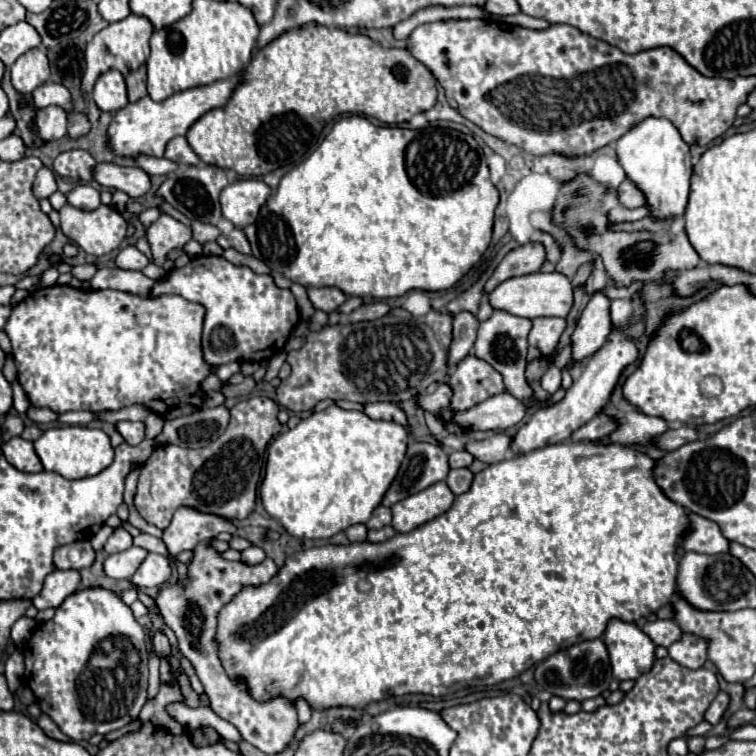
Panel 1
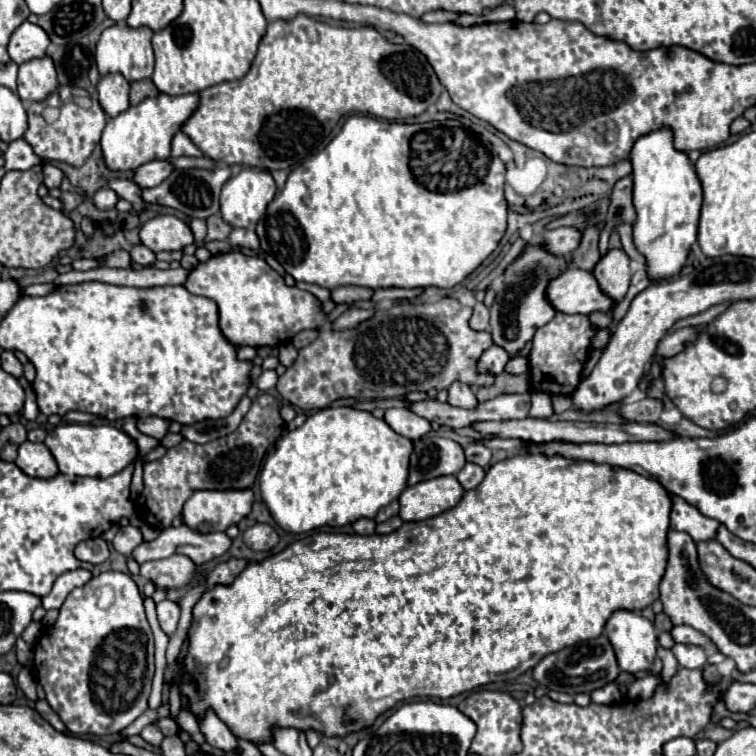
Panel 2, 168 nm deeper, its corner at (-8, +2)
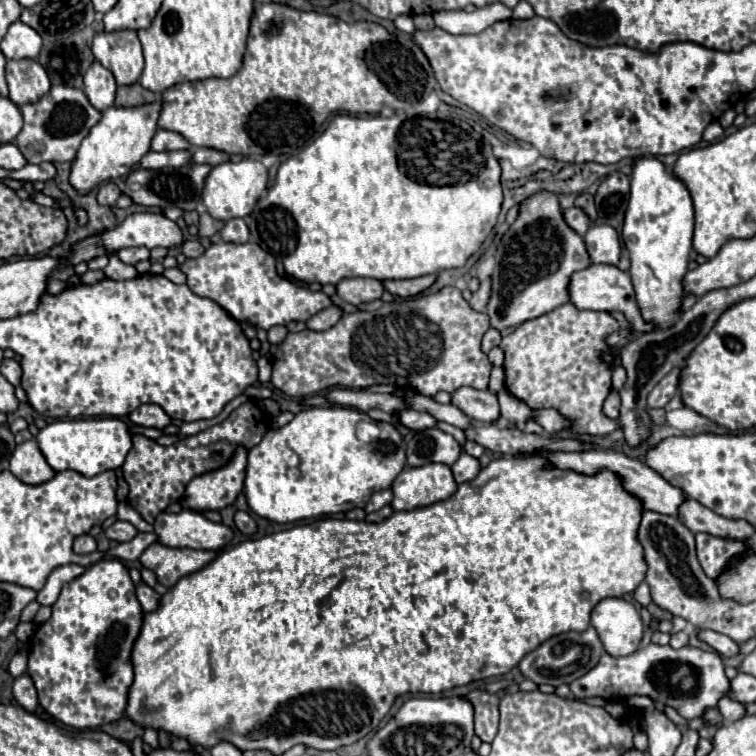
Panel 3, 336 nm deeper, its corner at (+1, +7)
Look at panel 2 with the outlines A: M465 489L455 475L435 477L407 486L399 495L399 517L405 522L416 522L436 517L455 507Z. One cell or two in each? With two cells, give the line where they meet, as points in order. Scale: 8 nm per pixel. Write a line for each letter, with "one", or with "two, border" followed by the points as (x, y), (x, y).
A: one

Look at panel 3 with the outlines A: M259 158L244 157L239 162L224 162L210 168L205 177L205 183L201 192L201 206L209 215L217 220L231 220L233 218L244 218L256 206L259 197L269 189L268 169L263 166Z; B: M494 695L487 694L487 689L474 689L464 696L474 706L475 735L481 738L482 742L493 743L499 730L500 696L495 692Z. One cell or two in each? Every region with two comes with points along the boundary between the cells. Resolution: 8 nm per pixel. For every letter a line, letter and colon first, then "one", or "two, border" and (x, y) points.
A: one
B: one

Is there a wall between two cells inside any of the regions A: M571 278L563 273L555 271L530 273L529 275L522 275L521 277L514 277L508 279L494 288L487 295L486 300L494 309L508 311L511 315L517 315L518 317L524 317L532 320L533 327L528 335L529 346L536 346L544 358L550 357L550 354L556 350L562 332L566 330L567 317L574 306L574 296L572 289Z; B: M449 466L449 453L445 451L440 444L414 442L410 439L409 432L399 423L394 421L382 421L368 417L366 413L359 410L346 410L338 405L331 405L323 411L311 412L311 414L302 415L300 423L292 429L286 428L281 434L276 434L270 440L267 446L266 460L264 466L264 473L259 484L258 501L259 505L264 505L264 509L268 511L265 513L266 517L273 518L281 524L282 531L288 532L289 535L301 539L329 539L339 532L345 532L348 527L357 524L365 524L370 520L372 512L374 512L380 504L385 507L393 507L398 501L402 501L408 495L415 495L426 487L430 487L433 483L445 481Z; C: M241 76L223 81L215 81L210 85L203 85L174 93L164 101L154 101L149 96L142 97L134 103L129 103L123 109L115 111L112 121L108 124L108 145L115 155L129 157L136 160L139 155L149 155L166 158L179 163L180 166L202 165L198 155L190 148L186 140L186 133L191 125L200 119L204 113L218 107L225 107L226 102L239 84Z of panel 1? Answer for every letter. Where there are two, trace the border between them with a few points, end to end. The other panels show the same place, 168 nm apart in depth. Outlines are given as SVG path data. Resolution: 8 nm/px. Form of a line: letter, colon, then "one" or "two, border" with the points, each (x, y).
A: two, border (564, 318), (537, 316), (532, 320)
B: two, border (411, 440), (406, 445), (395, 477), (382, 496), (382, 503)
C: two, border (184, 136), (174, 136), (165, 145), (163, 157)

